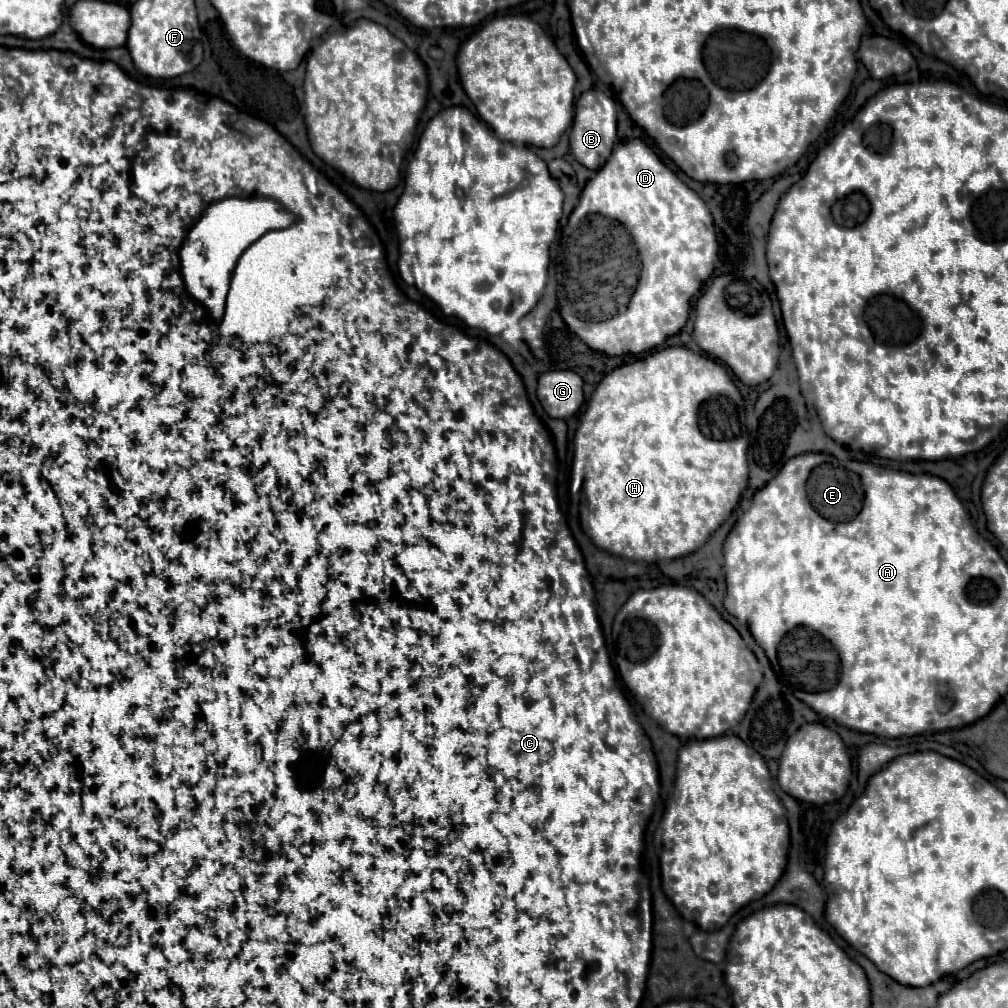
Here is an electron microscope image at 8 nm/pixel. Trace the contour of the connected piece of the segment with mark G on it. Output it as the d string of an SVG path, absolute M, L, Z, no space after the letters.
M548 371L538 379L536 391L544 411L554 419L576 415L585 403L583 380L574 371Z

